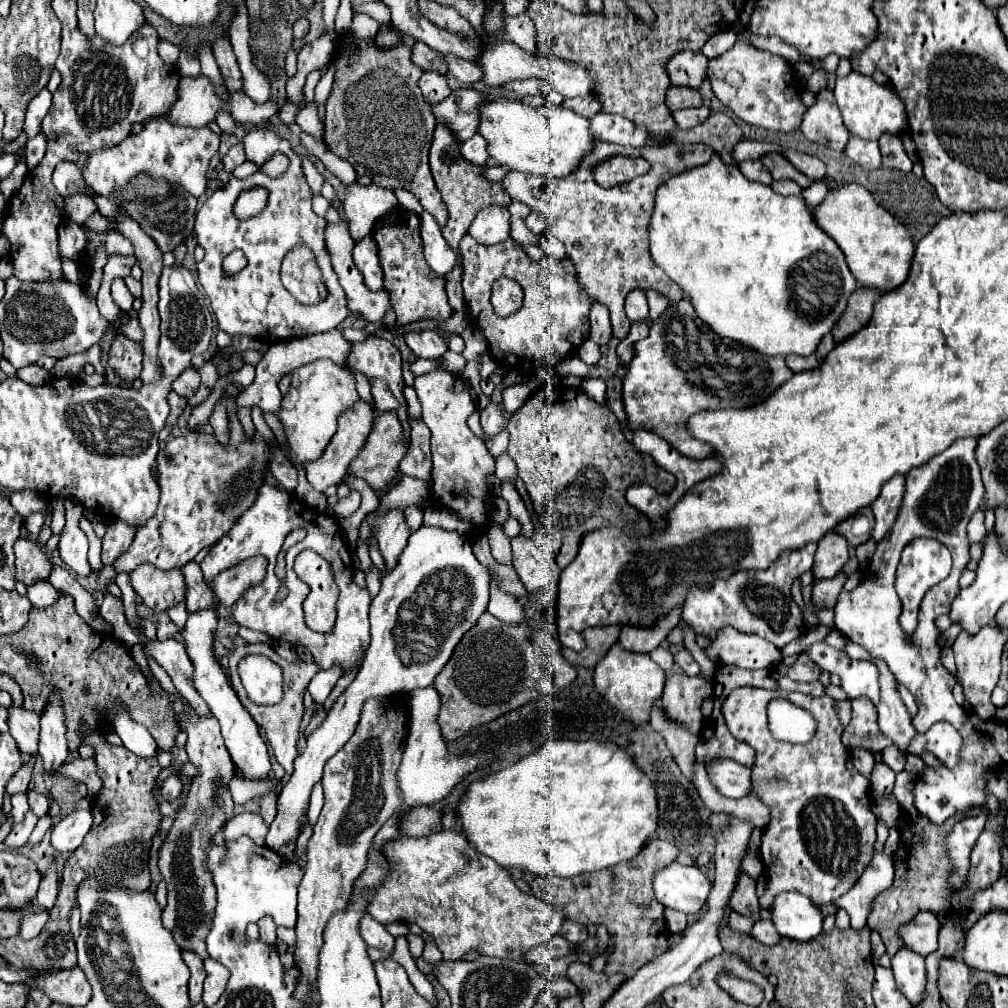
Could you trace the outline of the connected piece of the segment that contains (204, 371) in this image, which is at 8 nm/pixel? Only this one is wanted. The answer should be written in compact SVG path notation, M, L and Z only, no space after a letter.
M204 362L198 370L200 378L202 378L202 384L208 386L208 388L214 388L214 384L218 382L218 372L216 372L216 366L212 362Z

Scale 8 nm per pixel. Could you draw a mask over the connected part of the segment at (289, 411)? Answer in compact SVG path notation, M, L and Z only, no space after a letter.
M316 360L300 366L292 372L290 392L282 398L278 418L286 432L286 458L296 464L308 464L322 456L330 438L336 432L336 418L340 412L348 410L356 400L360 400L354 378L346 366L338 366L330 360Z

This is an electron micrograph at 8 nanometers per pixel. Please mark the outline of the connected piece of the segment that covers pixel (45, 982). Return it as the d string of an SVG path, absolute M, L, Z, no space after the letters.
M80 966L70 970L58 970L54 974L28 980L30 988L38 988L50 996L50 1000L66 1004L66 1006L86 1006L92 998L90 982L84 978Z

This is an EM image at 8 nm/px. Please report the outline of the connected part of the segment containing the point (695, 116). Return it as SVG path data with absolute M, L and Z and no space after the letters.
M706 106L700 108L686 108L686 110L678 110L674 112L674 120L678 128L692 128L702 124L706 118L710 116L710 110Z

